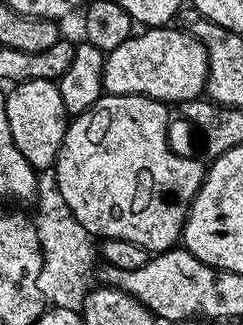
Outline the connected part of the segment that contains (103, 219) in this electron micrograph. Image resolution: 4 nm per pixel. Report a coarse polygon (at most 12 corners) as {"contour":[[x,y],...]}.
{"contour":[[152,97],[69,120],[58,191],[93,238],[181,240],[205,162]]}

